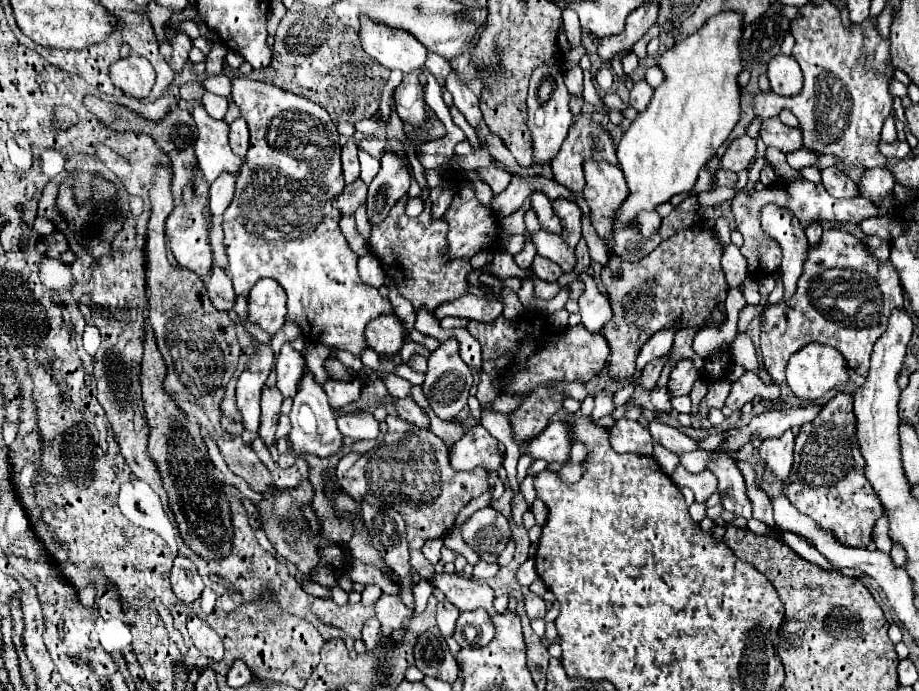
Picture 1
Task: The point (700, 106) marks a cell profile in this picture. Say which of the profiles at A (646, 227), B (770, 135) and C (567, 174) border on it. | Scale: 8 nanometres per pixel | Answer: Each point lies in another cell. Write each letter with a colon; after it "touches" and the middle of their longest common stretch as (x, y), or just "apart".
A: touches (637, 217)
B: apart
C: touches (615, 155)

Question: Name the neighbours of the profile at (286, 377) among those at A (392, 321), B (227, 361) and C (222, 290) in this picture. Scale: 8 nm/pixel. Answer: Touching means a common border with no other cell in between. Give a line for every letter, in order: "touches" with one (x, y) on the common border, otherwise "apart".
A: apart
B: apart
C: apart

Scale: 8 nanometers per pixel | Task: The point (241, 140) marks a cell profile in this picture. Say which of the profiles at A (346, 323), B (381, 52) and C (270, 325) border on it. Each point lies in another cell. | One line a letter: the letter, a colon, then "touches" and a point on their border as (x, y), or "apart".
A: touches (249, 134)
B: apart
C: apart

